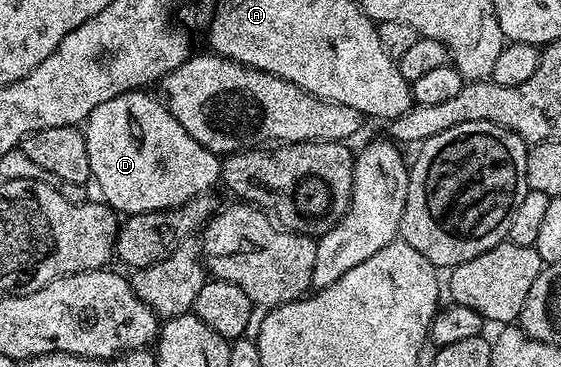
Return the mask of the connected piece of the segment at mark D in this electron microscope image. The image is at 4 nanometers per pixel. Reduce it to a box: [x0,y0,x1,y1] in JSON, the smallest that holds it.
[84,90,222,216]

